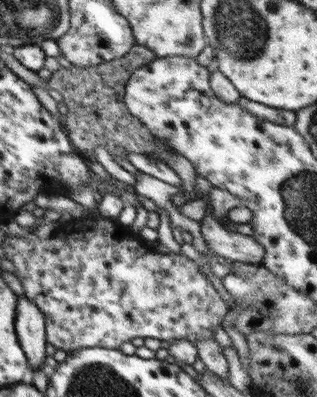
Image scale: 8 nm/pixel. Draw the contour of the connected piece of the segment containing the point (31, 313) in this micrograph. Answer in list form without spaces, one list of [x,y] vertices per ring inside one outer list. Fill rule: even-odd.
[[[25,295],[17,300],[17,336],[21,348],[31,364],[31,368],[42,368],[45,365],[46,353],[46,320],[41,309]]]

